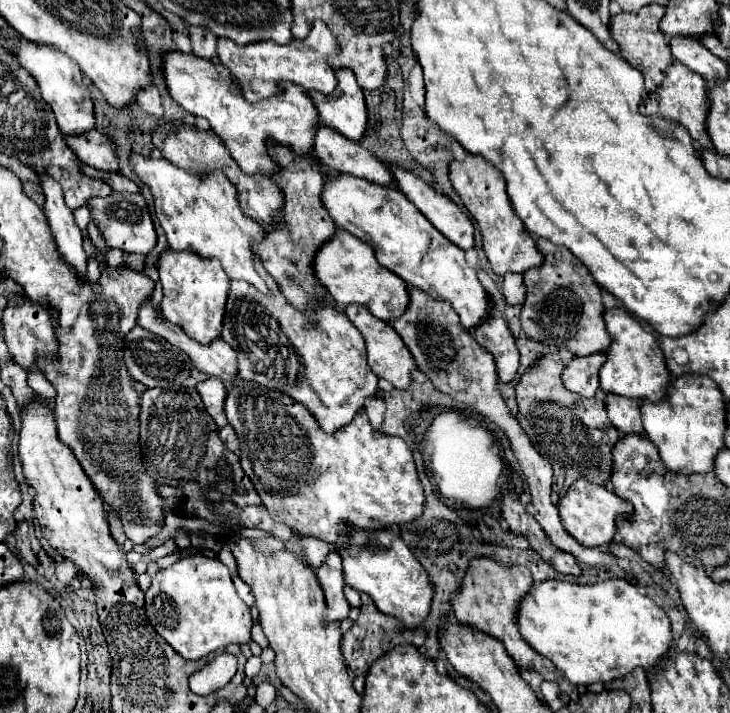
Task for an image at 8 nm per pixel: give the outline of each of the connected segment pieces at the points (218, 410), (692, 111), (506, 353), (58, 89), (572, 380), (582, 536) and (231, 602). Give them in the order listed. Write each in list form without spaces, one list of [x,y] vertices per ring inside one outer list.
[[[208,378],[204,382],[196,384],[196,390],[208,410],[208,414],[214,418],[218,428],[226,426],[226,412],[224,412],[224,400],[226,400],[226,386],[218,378]]]
[[[678,60],[672,62],[672,66],[666,70],[666,80],[662,82],[662,86],[650,94],[650,100],[646,106],[642,106],[642,112],[646,116],[662,116],[668,118],[670,122],[682,126],[688,130],[688,134],[692,136],[692,140],[696,144],[700,144],[700,148],[704,150],[714,150],[714,144],[710,142],[710,136],[706,132],[706,120],[708,120],[708,86],[706,80],[702,80],[702,76],[690,72],[684,64],[678,64]]]
[[[494,308],[490,324],[482,324],[482,328],[476,328],[472,336],[482,348],[486,348],[494,356],[500,384],[512,382],[518,370],[518,348],[504,318],[500,316],[500,310]]]
[[[34,42],[20,44],[18,58],[20,58],[20,64],[26,70],[30,70],[30,74],[34,74],[36,82],[40,84],[42,98],[54,110],[54,116],[58,120],[58,126],[60,126],[62,134],[80,136],[80,134],[90,132],[96,126],[94,102],[92,102],[88,86],[82,80],[82,72],[78,68],[78,64],[74,64],[74,60],[70,60],[66,54],[58,52],[56,48],[40,46],[40,44],[34,44]]]
[[[592,354],[584,358],[574,356],[562,374],[566,388],[578,396],[586,396],[586,398],[596,396],[598,372],[604,362],[606,362],[606,354]]]
[[[588,480],[574,482],[570,486],[570,492],[566,492],[566,496],[560,500],[558,510],[560,510],[560,518],[568,534],[588,548],[600,548],[600,546],[610,544],[616,534],[616,520],[620,516],[630,518],[634,512],[632,504],[626,504],[626,500],[616,496],[614,492],[608,492],[608,488],[590,484]]]
[[[186,556],[160,570],[146,592],[146,616],[184,660],[200,660],[228,644],[248,644],[252,630],[250,608],[238,598],[230,570],[208,556]]]

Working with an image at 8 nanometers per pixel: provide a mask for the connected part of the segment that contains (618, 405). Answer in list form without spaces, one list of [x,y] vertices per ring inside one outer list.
[[[606,396],[606,410],[610,414],[612,424],[624,434],[640,434],[644,436],[644,426],[642,426],[642,418],[640,418],[640,404],[634,400],[626,400],[626,398],[618,398],[618,396]]]

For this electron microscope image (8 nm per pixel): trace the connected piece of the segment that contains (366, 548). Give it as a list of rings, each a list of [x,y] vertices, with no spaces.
[[[352,532],[350,546],[338,550],[344,562],[344,578],[354,590],[368,594],[376,608],[402,622],[404,628],[422,628],[430,616],[434,586],[426,568],[412,556],[398,532]]]

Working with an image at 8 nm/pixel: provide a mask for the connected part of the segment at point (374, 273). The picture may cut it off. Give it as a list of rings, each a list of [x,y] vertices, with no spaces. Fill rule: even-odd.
[[[338,230],[336,236],[318,250],[314,262],[316,278],[320,280],[320,284],[324,284],[336,304],[362,304],[378,320],[384,322],[400,318],[410,304],[408,284],[402,278],[394,276],[394,272],[390,272],[388,268],[382,268],[374,252],[368,252],[368,244],[362,244],[362,240],[354,240],[354,236],[350,236],[348,232]]]

